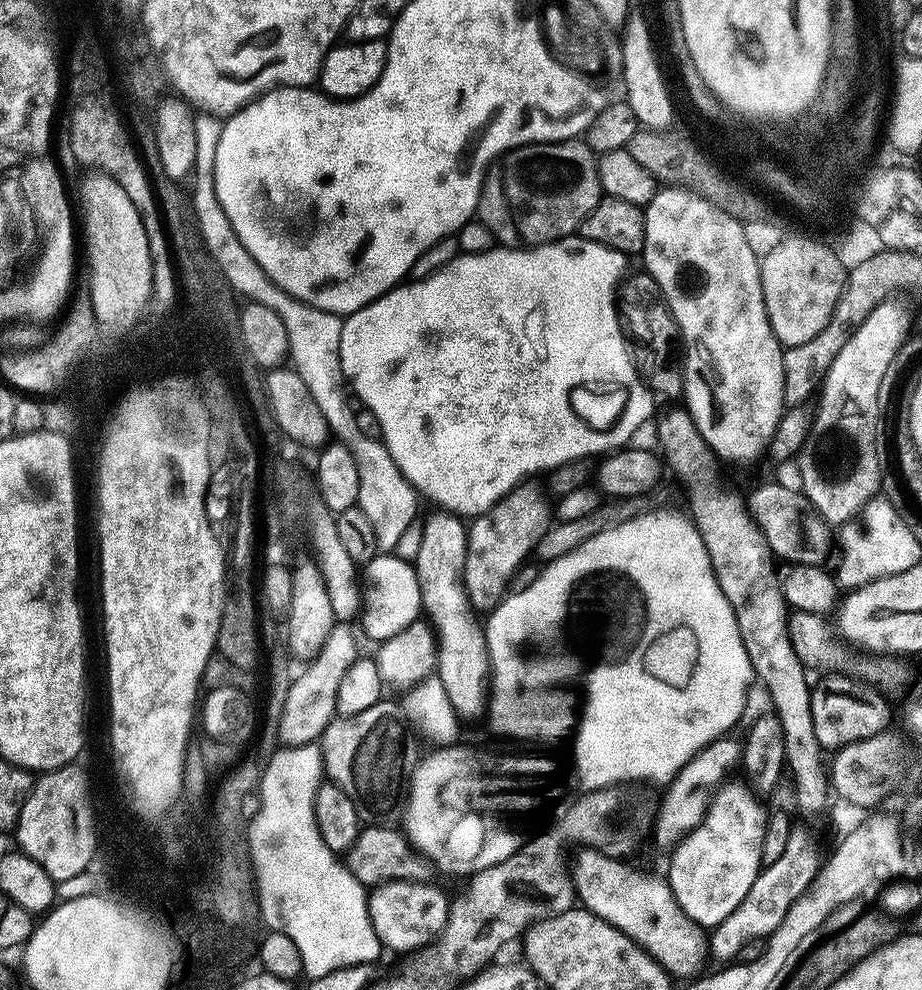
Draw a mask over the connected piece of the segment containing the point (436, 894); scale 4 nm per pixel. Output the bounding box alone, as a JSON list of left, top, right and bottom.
[367,878,449,954]

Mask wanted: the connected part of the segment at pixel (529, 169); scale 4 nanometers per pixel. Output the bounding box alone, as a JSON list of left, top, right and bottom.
[502,139,602,245]

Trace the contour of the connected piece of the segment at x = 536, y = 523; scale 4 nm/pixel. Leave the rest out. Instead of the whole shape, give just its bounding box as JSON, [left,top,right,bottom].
[464,486,554,610]

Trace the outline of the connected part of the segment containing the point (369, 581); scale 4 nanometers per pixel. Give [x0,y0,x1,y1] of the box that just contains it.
[359,554,422,642]

